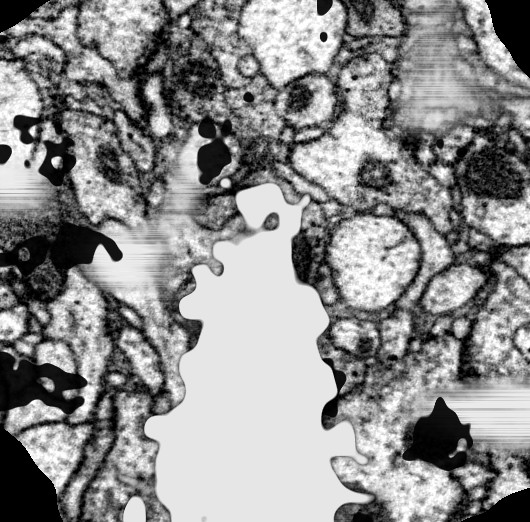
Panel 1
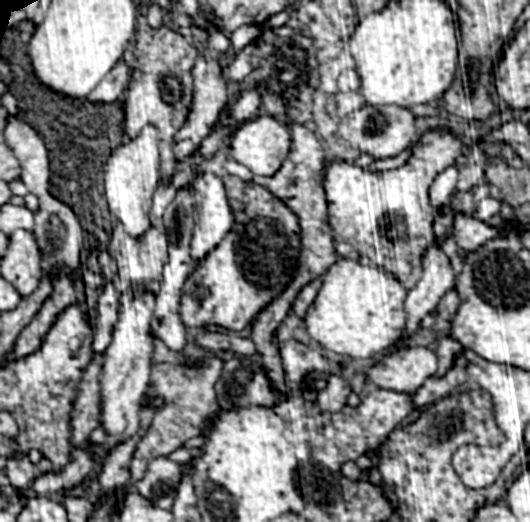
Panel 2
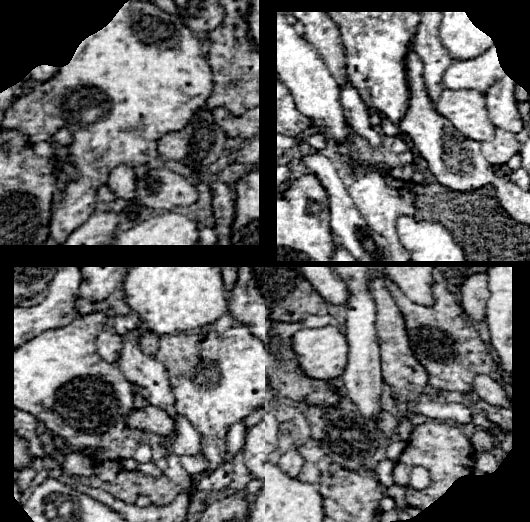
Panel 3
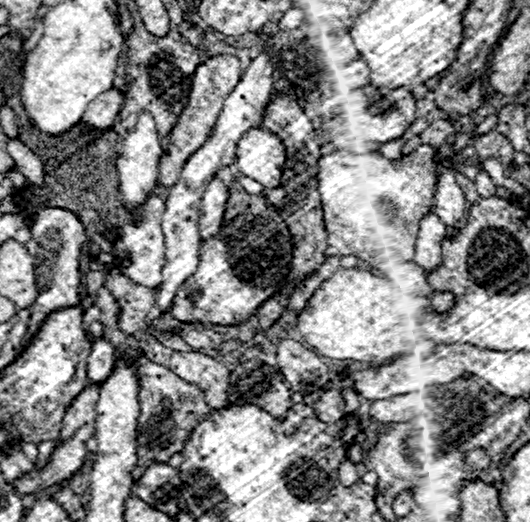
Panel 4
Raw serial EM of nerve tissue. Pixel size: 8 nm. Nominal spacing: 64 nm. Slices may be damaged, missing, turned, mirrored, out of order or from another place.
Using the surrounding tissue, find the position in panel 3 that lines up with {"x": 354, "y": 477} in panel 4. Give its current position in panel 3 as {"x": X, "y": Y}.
{"x": 58, "y": 138}

